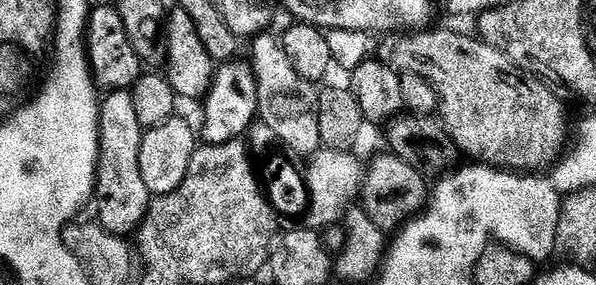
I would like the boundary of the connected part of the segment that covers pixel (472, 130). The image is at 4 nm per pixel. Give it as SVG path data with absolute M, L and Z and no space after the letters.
M443 27L433 28L432 31L436 34L436 37L432 37L432 61L428 61L428 69L432 69L432 80L429 81L429 84L436 92L439 120L443 122L444 130L452 136L455 145L460 148L461 154L468 155L471 149L476 149L475 160L477 162L489 167L503 167L505 170L512 169L508 171L519 171L524 175L536 175L541 171L551 170L565 156L566 148L564 149L564 144L568 141L568 117L564 114L563 103L556 98L559 96L545 82L533 79L517 69L503 48L497 47L484 39L476 41L478 39L475 36L467 37L466 35L455 34L454 31L448 31Z

